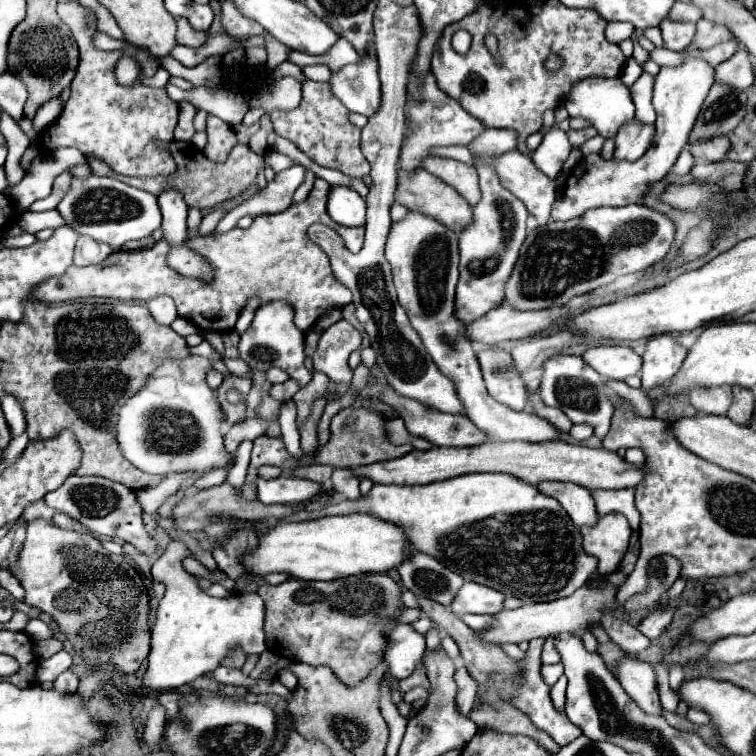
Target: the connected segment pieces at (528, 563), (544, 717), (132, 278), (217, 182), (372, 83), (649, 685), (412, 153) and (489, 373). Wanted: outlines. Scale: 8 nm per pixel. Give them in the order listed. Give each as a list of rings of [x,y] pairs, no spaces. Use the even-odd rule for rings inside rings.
[[[471,473],[453,477],[449,481],[437,481],[429,485],[373,485],[373,489],[357,501],[341,499],[315,511],[299,511],[293,521],[319,519],[323,515],[368,513],[401,525],[411,543],[427,555],[437,557],[445,567],[461,575],[465,581],[475,581],[497,589],[503,595],[511,595],[523,601],[551,601],[569,597],[583,587],[597,571],[597,559],[587,555],[581,545],[579,527],[559,507],[559,501],[539,493],[537,487],[509,475],[509,473]]]
[[[533,639],[529,641],[529,649],[525,659],[521,659],[519,671],[515,675],[503,675],[503,673],[491,673],[489,679],[479,687],[479,697],[481,693],[485,693],[487,689],[495,689],[499,693],[499,697],[507,703],[511,703],[513,707],[517,707],[519,711],[523,711],[537,729],[545,731],[557,745],[569,745],[573,739],[577,739],[581,735],[581,729],[577,725],[573,725],[567,715],[563,711],[557,711],[551,697],[549,697],[549,685],[543,681],[539,669],[541,669],[541,647],[543,647],[545,639]]]
[[[315,179],[313,191],[299,205],[291,205],[289,209],[285,209],[281,213],[263,213],[247,229],[235,227],[225,235],[193,237],[189,241],[191,249],[201,253],[201,256],[205,257],[213,267],[213,277],[215,279],[209,285],[203,283],[203,281],[197,281],[197,279],[183,277],[177,271],[173,271],[165,261],[169,245],[161,239],[151,249],[111,253],[99,265],[87,265],[87,267],[71,265],[65,271],[65,275],[53,277],[53,279],[47,279],[45,283],[41,283],[33,291],[33,297],[39,299],[39,301],[45,301],[45,303],[63,303],[63,301],[71,301],[71,299],[79,299],[79,297],[113,297],[113,299],[121,299],[121,301],[147,301],[147,299],[153,299],[157,295],[169,295],[169,297],[173,297],[175,305],[177,305],[179,317],[193,319],[193,323],[199,325],[199,329],[203,329],[203,331],[219,331],[219,333],[233,329],[241,309],[247,305],[249,299],[257,297],[261,303],[269,303],[269,301],[285,301],[285,303],[289,303],[293,307],[293,311],[295,311],[295,325],[301,331],[307,331],[307,329],[311,329],[311,325],[315,325],[315,321],[321,317],[321,313],[325,313],[325,309],[345,307],[345,305],[351,303],[349,289],[335,281],[335,275],[333,275],[331,265],[329,265],[329,257],[325,255],[325,251],[319,245],[315,245],[307,237],[307,229],[313,223],[325,223],[327,227],[331,227],[333,231],[339,233],[339,237],[345,241],[345,247],[351,253],[357,253],[361,249],[363,233],[365,233],[363,227],[341,227],[339,223],[335,223],[329,217],[329,213],[327,213],[327,197],[329,197],[329,193],[331,193],[331,185],[327,181],[323,181],[323,179]]]
[[[171,141],[171,143],[167,143],[165,149],[173,155],[173,159],[175,159],[175,163],[177,163],[177,175],[175,175],[175,177],[131,179],[131,177],[115,175],[113,169],[105,167],[105,165],[103,165],[99,159],[95,159],[95,157],[89,157],[89,155],[87,155],[87,161],[89,161],[89,165],[91,165],[91,169],[93,169],[95,175],[115,177],[115,179],[119,179],[119,181],[123,181],[123,183],[129,183],[129,185],[133,185],[133,187],[143,189],[143,191],[149,191],[149,193],[153,193],[155,196],[163,193],[167,188],[177,189],[177,191],[183,193],[183,197],[185,197],[185,201],[187,201],[189,207],[197,207],[197,209],[201,209],[201,211],[213,209],[213,207],[229,201],[229,199],[241,195],[243,191],[247,191],[247,189],[257,181],[257,173],[259,173],[261,169],[265,169],[263,155],[253,153],[247,145],[235,145],[233,151],[231,151],[231,155],[229,155],[229,159],[227,159],[225,163],[213,163],[213,161],[209,161],[203,153],[197,151],[195,145],[183,143],[183,141]],[[253,171],[255,171],[255,179],[253,179]]]
[[[373,51],[365,53],[359,63],[345,65],[333,73],[329,85],[341,103],[365,117],[371,117],[381,103],[379,75],[377,75],[377,57]]]
[[[623,655],[613,669],[615,677],[627,691],[627,695],[647,713],[661,715],[661,703],[657,693],[657,679],[653,667],[645,661]]]
[[[429,71],[425,79],[409,73],[407,81],[407,119],[413,123],[413,131],[405,137],[399,167],[407,173],[415,173],[423,169],[423,161],[431,155],[433,147],[449,147],[449,145],[467,145],[473,137],[477,137],[485,127],[471,117],[457,101],[453,101],[447,93],[435,87],[435,75]]]
[[[483,349],[477,353],[477,359],[489,395],[515,411],[523,411],[527,405],[527,389],[511,355],[501,349]]]

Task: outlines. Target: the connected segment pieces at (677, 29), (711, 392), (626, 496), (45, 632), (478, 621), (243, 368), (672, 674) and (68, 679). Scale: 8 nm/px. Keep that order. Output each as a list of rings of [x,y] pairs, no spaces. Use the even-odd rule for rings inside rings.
[[[663,19],[661,33],[665,47],[671,51],[683,51],[691,45],[695,35],[695,23],[673,23],[669,19]]]
[[[715,387],[715,389],[693,389],[689,393],[691,405],[705,415],[725,415],[731,401],[733,393],[731,387]]]
[[[635,489],[621,491],[593,491],[599,517],[607,513],[621,513],[627,517],[631,529],[639,529],[639,511],[635,507]]]
[[[31,619],[25,633],[29,633],[31,639],[39,641],[39,639],[51,639],[53,637],[53,631],[49,625],[45,625],[41,619]]]
[[[461,615],[461,619],[473,629],[473,631],[483,631],[489,629],[495,623],[493,615]]]
[[[223,359],[223,363],[225,363],[225,367],[229,369],[229,373],[233,373],[233,375],[251,375],[251,369],[249,369],[249,365],[245,363],[245,361],[241,361],[241,359]]]
[[[671,665],[671,669],[669,669],[669,685],[671,685],[673,691],[679,689],[683,679],[685,679],[685,667],[683,665]]]
[[[67,669],[53,681],[53,687],[57,687],[59,691],[73,691],[73,689],[77,691],[77,683],[79,683],[79,677],[71,669]]]

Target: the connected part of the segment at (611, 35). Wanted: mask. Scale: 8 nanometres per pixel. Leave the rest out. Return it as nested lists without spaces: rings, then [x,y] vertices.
[[[609,21],[607,27],[605,27],[605,35],[609,41],[625,41],[631,37],[633,33],[633,25],[629,23],[615,23],[615,21]]]

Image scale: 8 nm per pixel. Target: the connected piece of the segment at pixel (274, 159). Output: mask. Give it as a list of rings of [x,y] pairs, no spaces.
[[[269,151],[265,161],[271,165],[271,169],[273,169],[275,173],[279,173],[279,171],[287,169],[289,165],[293,165],[293,159],[289,159],[287,155],[283,155],[283,153],[279,153],[279,151]]]

